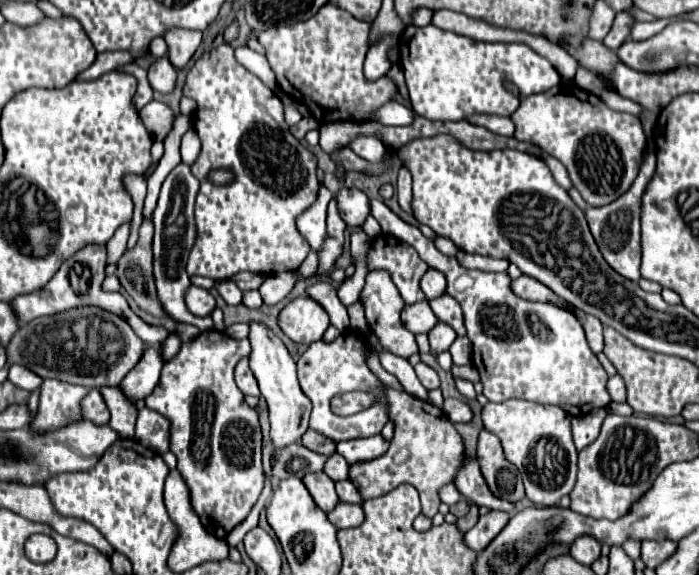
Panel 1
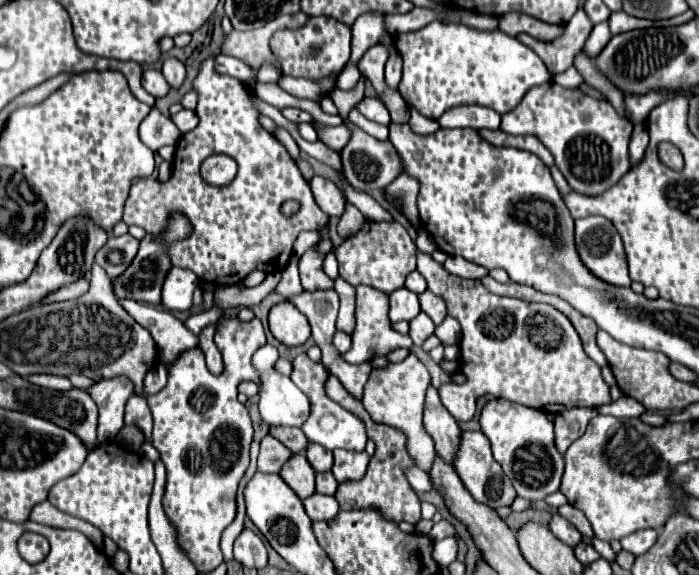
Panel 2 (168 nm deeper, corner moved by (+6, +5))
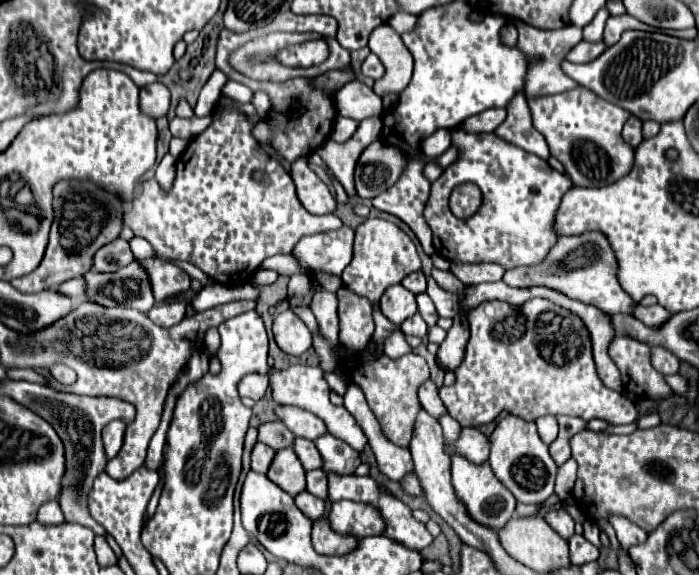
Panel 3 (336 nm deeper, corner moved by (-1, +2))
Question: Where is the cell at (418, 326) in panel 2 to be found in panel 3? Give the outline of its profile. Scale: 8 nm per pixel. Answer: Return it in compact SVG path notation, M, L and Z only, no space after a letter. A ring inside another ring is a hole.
M415 314L413 318L407 318L407 322L403 322L399 328L401 328L401 332L405 336L419 336L419 338L423 338L427 334L427 324L423 322L423 318L419 314Z

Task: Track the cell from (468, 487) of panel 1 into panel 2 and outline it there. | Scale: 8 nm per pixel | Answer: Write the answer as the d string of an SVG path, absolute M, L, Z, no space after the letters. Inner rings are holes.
M428 387L426 403L424 403L424 429L436 443L436 453L452 465L456 459L456 451L460 449L460 435L462 429L458 427L456 419L446 411L446 407L438 399L438 391Z

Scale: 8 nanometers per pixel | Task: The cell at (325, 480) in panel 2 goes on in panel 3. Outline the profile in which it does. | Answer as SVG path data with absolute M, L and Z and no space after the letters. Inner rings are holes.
M309 470L305 474L305 480L307 480L307 486L305 486L307 492L323 500L327 498L327 476L323 474L323 470Z

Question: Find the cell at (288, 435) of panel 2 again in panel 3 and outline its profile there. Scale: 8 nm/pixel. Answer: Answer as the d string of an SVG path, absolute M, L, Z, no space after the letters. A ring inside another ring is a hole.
M275 420L275 422L267 422L267 424L261 424L257 428L257 442L263 442L275 450L281 450L281 448L287 448L293 444L293 434L287 430L287 426L283 426L283 422Z

